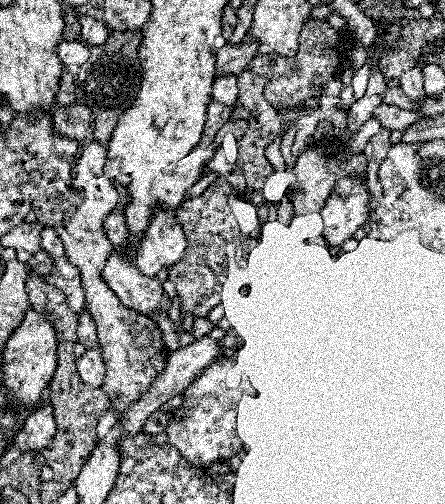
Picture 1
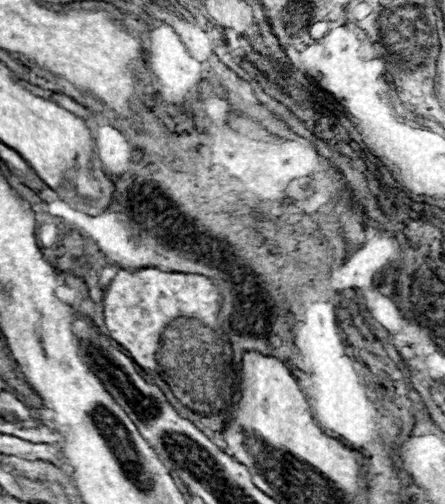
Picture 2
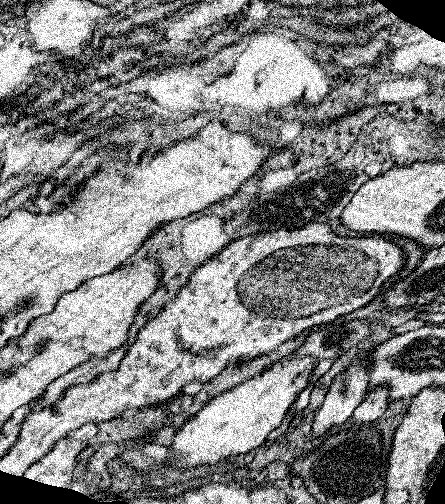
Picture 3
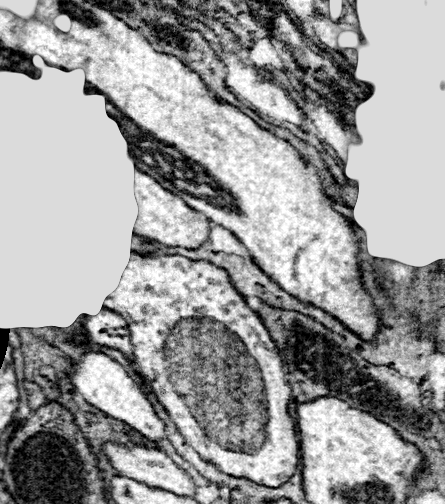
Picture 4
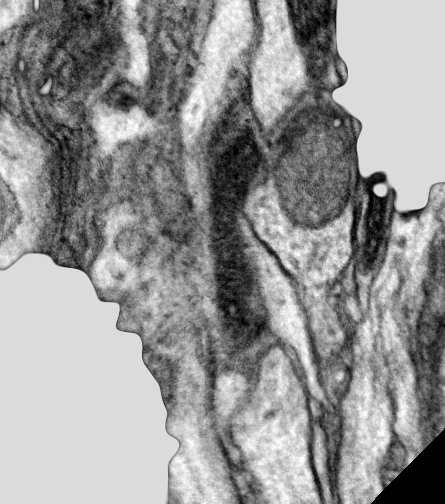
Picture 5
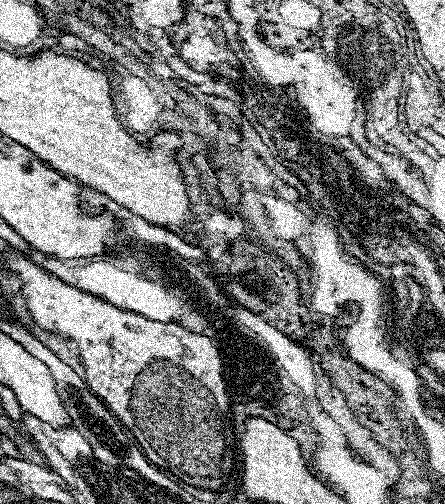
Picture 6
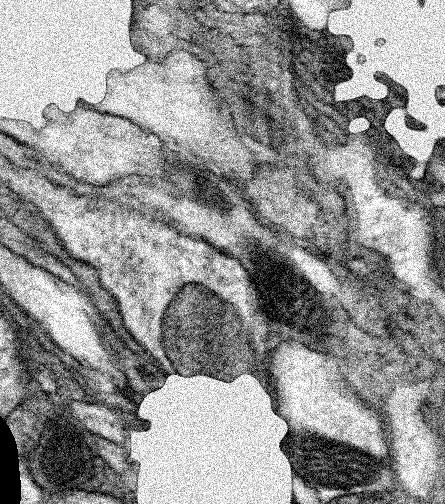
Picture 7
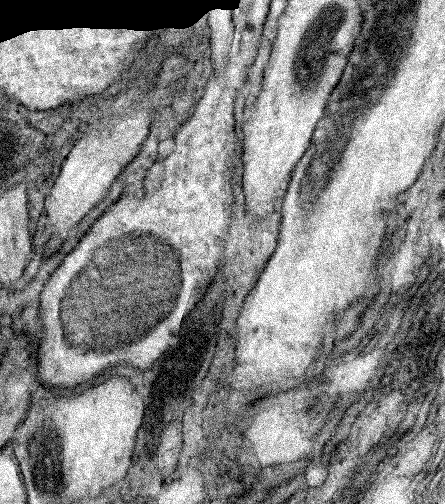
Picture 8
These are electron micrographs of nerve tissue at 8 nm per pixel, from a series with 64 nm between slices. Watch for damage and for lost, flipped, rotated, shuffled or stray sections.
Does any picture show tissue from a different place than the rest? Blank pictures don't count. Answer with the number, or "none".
1

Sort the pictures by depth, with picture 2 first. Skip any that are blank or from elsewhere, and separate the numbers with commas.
2, 5, 6, 7, 3, 8, 4

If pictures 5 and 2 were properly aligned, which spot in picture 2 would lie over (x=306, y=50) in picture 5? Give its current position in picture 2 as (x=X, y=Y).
(x=275, y=454)

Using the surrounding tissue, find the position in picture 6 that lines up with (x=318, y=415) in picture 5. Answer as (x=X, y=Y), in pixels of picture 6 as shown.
(x=10, y=242)

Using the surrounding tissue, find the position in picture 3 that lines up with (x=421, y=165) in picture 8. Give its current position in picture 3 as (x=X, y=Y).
(x=1, y=219)

